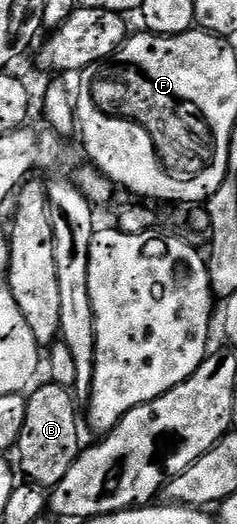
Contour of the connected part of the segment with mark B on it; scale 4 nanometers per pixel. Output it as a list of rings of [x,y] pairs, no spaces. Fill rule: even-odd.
[[[54,384],[46,385],[36,385],[27,398],[25,428],[21,428],[17,447],[17,455],[19,454],[17,466],[22,477],[23,474],[27,477],[24,479],[28,483],[44,488],[53,488],[65,476],[65,472],[69,472],[69,468],[73,468],[79,455],[81,449],[81,443],[79,443],[81,414],[80,411],[79,414],[75,411],[77,399],[68,387]]]

